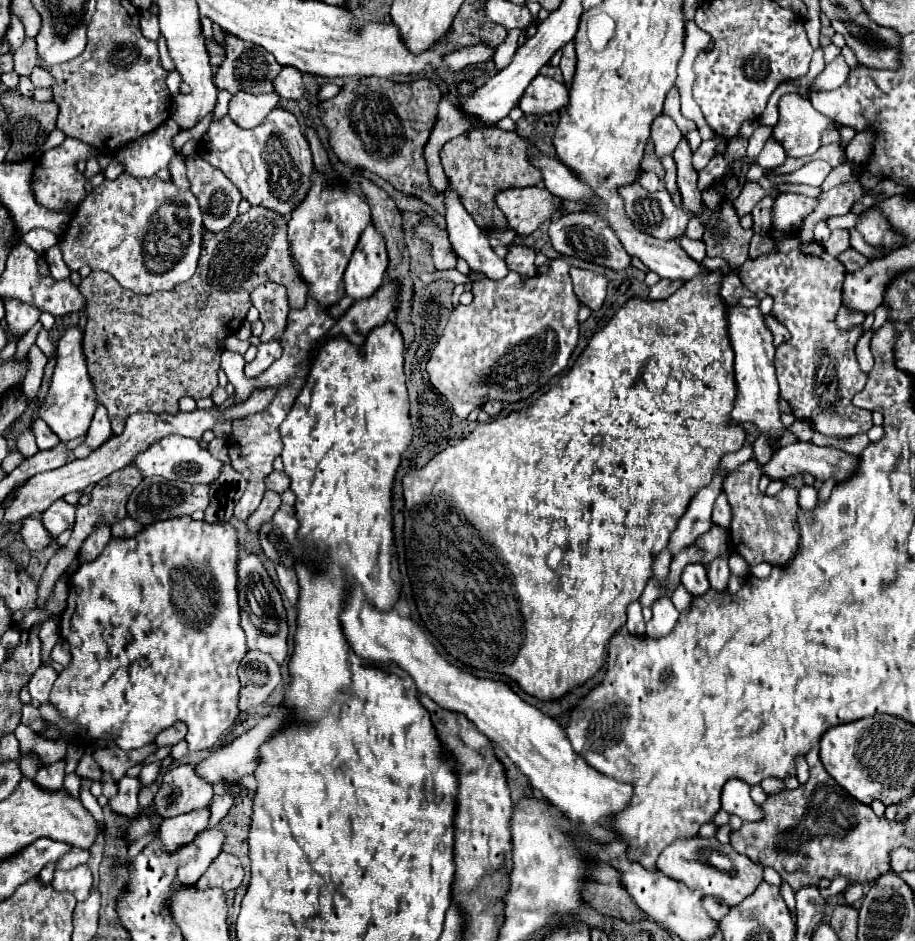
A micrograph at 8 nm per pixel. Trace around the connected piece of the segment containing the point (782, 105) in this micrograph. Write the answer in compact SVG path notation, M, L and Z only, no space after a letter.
M785 94L779 100L779 122L773 126L773 138L791 158L811 156L821 146L823 130L839 130L833 120L811 108L807 98Z

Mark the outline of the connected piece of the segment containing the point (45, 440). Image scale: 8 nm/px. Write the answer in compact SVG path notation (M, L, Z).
M39 418L33 426L33 432L35 432L35 438L37 438L37 446L39 450L49 450L49 448L55 448L59 444L57 436L49 430L49 426Z

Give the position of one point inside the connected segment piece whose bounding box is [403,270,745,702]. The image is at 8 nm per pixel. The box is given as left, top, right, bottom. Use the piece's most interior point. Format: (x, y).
(656, 385)

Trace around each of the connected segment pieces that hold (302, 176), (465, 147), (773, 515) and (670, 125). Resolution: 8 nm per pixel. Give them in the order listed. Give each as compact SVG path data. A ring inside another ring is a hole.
M281 106L271 110L263 124L251 130L237 128L228 114L219 121L211 121L203 136L199 156L219 168L239 188L241 196L249 200L251 206L265 206L269 210L281 212L283 216L301 204L305 192L311 188L309 178L313 172L313 158L309 144L297 118ZM212 137L215 142L207 142Z
M471 128L441 148L441 164L449 178L449 186L457 192L463 208L483 230L507 228L505 216L501 216L501 210L493 204L497 190L537 186L541 182L537 168L525 160L527 146L531 146L531 142L521 140L515 132L499 128Z
M749 460L725 478L723 490L733 510L729 536L733 540L733 548L745 558L749 566L761 562L781 566L793 558L793 552L797 552L797 524L793 524L793 520L797 518L799 512L797 504L799 492L793 487L785 486L774 498L769 498L761 494L757 488L759 476L761 476L759 464L755 460Z
M659 114L653 124L651 124L651 140L655 144L655 152L657 156L665 156L665 154L673 154L675 146L681 142L683 134L677 128L677 124L673 122L673 118Z

